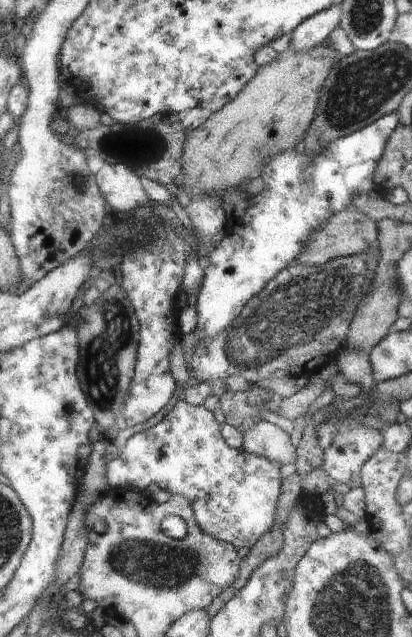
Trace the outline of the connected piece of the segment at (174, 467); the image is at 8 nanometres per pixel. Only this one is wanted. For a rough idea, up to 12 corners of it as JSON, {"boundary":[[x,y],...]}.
{"boundary":[[180,399],[128,438],[110,487],[158,484],[216,540],[270,532],[280,462]]}

